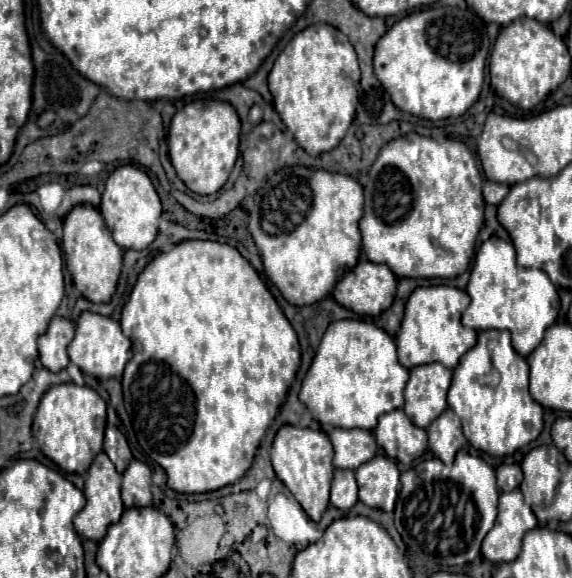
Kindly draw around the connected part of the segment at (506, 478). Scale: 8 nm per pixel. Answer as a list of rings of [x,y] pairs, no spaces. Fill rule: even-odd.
[[[500,465],[496,469],[496,477],[498,477],[498,489],[502,493],[510,493],[522,483],[522,471],[518,465]]]

